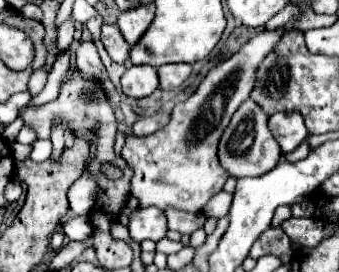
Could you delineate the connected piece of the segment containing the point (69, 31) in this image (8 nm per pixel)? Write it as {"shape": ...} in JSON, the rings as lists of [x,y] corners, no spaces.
{"shape":[[[69,17],[69,19],[59,27],[59,51],[67,49],[67,47],[73,43],[73,31],[75,31],[73,17]]]}

